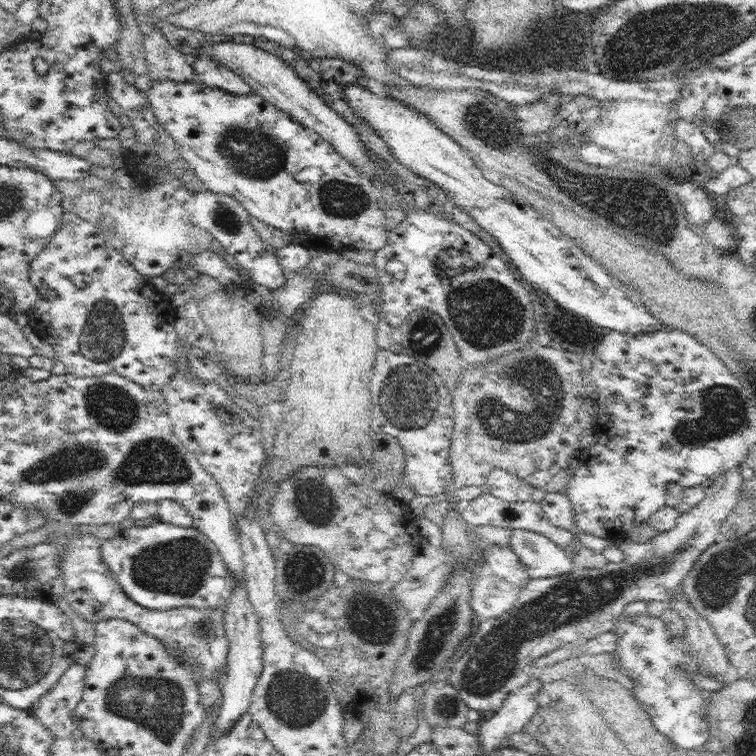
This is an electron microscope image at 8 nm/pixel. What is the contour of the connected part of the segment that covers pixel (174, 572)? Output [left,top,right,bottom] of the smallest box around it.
[100,521,236,610]

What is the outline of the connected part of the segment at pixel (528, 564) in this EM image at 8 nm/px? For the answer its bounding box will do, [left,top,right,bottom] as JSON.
[510,530,572,579]

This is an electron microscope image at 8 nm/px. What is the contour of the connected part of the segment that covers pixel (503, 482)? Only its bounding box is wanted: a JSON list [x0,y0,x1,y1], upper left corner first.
[485,469,532,502]

